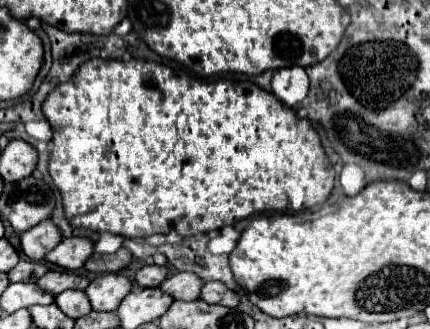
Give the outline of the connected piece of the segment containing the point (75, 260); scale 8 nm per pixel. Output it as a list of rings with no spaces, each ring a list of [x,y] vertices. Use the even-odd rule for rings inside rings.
[[[84,237],[62,239],[52,251],[46,253],[46,261],[60,265],[68,271],[76,271],[84,265],[84,261],[92,255],[92,241]]]

